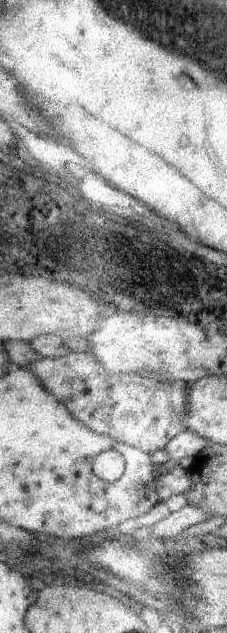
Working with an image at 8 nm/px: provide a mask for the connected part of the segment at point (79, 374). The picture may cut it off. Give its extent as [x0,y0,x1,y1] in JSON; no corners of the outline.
[28,351,192,453]

